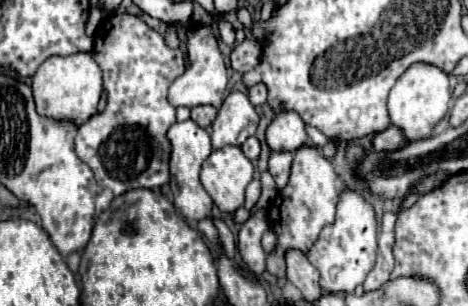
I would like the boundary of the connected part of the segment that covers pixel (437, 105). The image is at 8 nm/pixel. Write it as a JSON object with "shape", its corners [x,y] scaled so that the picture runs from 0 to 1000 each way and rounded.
{"shape":[[[917,209],[878,216],[831,301],[835,405],[848,405],[870,458],[921,451],[934,431],[934,412],[955,379],[959,333],[964,333],[959,248],[947,229]]]}

